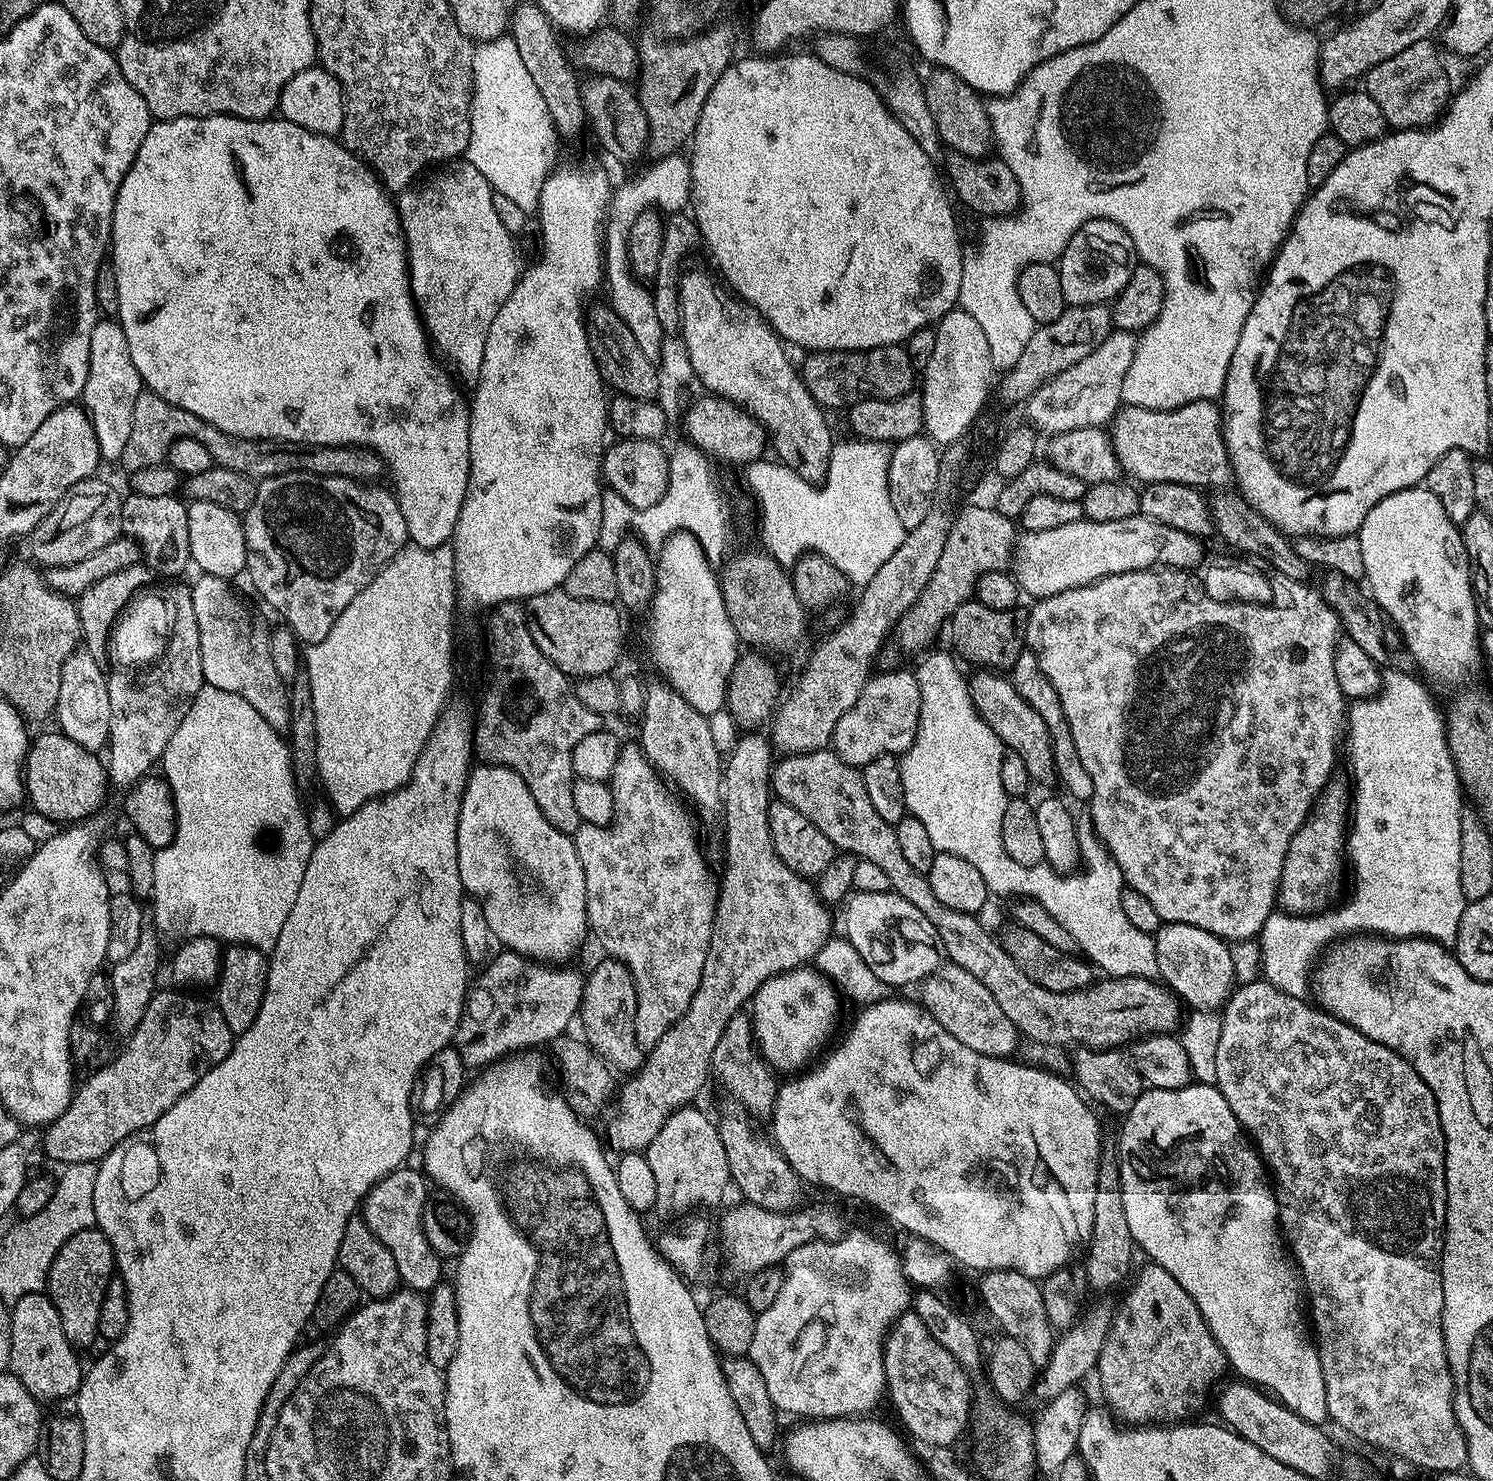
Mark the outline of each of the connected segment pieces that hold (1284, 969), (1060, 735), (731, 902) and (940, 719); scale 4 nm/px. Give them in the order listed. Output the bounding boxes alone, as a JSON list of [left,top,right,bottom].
[[1258,667,1466,997],[1010,650,1094,801],[607,730,833,1153],[900,651,1157,979]]

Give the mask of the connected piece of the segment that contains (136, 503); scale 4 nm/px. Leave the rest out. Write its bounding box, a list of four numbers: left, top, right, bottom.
[120,494,189,577]

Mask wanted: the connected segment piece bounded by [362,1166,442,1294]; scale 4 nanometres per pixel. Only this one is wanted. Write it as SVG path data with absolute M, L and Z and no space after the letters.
M405 1166L379 1180L364 1197L362 1205L366 1226L374 1230L378 1242L382 1242L382 1246L386 1246L390 1254L394 1254L394 1262L398 1262L401 1285L421 1294L431 1292L442 1280L442 1257L432 1249L422 1228L422 1214L426 1202L430 1199L428 1188L430 1189L430 1184L423 1171L415 1172L411 1166Z

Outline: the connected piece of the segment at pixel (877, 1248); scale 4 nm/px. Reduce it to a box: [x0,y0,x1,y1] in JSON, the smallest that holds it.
[749,1231,914,1420]

